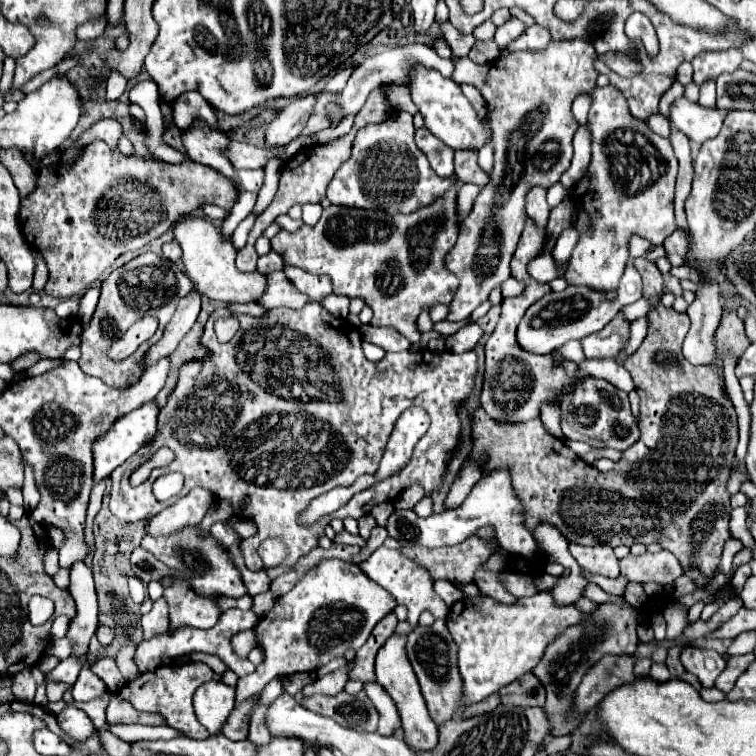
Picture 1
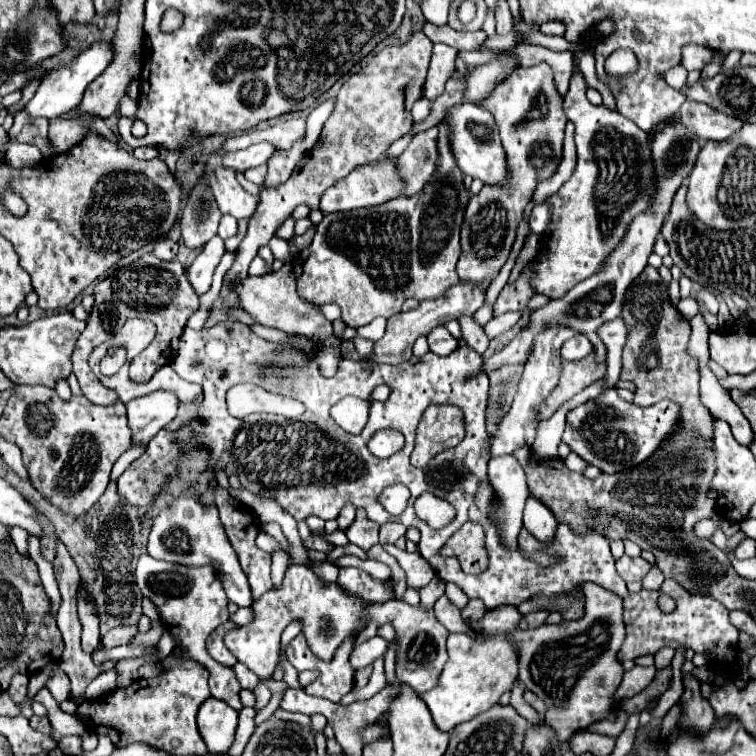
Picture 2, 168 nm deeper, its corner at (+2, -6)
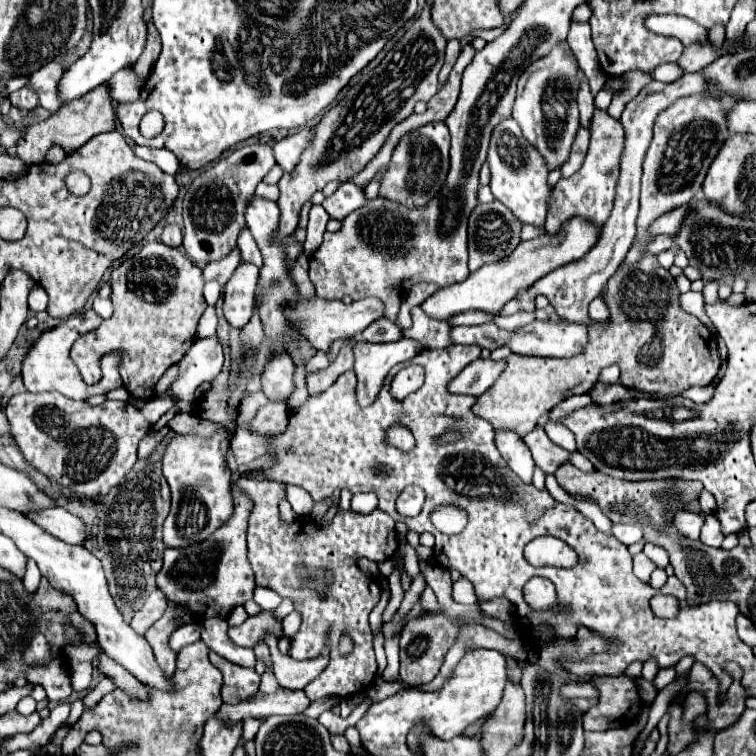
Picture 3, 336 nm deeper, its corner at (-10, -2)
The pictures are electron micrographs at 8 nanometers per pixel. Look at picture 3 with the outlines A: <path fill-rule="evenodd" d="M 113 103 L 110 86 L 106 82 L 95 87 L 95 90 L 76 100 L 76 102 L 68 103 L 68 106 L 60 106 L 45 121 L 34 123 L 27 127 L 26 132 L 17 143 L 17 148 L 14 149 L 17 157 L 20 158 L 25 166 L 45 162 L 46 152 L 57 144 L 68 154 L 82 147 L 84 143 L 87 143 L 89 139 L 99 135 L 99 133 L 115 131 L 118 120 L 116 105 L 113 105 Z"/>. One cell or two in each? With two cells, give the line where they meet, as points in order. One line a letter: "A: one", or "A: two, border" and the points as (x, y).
A: one

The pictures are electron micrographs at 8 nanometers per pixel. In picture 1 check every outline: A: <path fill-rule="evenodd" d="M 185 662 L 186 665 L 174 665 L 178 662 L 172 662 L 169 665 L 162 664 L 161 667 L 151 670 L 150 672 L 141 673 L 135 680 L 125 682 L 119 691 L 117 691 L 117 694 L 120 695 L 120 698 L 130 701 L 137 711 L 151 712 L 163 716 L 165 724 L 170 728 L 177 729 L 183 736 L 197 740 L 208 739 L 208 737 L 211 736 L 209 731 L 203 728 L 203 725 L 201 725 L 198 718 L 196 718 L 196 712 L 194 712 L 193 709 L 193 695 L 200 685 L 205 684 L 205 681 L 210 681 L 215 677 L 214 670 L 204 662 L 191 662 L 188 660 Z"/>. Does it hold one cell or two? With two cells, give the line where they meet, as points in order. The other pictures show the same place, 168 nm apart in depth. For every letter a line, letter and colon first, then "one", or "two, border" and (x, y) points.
A: one

